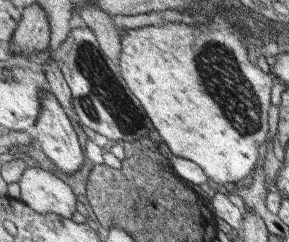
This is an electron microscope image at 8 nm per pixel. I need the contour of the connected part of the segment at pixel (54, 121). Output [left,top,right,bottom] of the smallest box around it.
[35,91,86,174]

